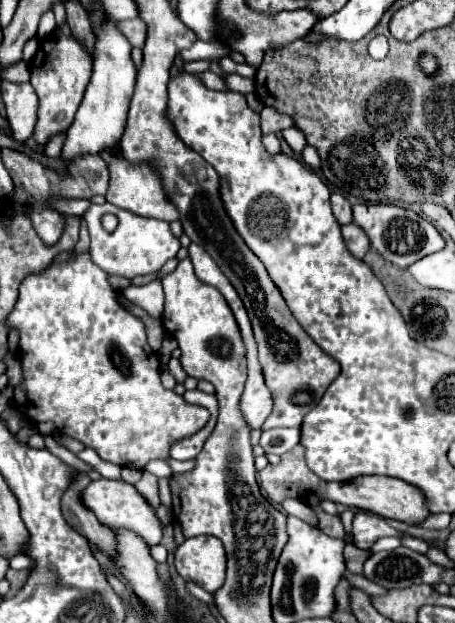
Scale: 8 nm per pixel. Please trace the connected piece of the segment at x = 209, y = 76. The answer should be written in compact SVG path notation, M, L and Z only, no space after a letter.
M203 72L203 74L199 74L201 76L201 80L205 82L205 86L207 88L211 88L211 90L229 90L227 88L227 84L225 84L225 80L221 78L221 76L217 76L217 74L213 74L213 72Z

